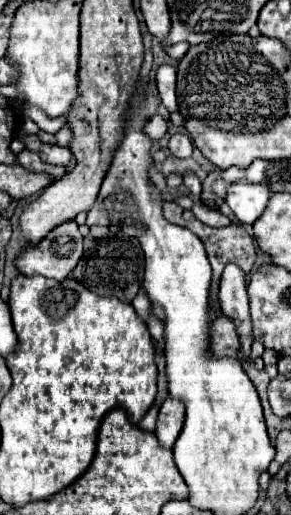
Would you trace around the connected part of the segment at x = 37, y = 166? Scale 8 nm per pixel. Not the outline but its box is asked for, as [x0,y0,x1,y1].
[18,149,66,177]

